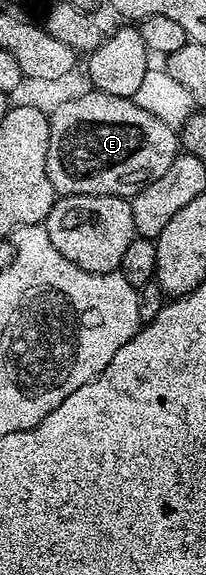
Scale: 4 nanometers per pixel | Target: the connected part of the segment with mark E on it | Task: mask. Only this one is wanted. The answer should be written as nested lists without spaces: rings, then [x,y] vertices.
[[[88,92],[69,100],[49,114],[49,147],[47,148],[47,176],[58,195],[104,194],[132,199],[147,184],[159,180],[179,153],[179,134],[174,127],[163,124],[159,116],[151,116],[131,98],[107,96]]]

